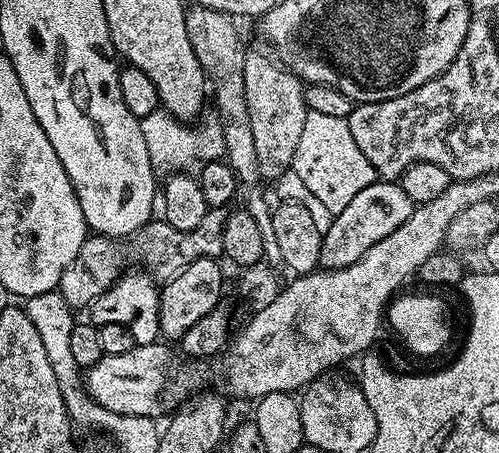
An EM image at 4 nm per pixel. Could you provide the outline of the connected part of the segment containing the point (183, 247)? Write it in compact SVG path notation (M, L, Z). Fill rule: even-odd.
M225 208L209 209L203 216L203 222L195 230L177 230L163 218L154 218L144 225L132 239L129 255L141 260L142 267L150 276L159 282L178 277L195 261L201 257L218 259L223 254L223 230L225 229L228 211Z

